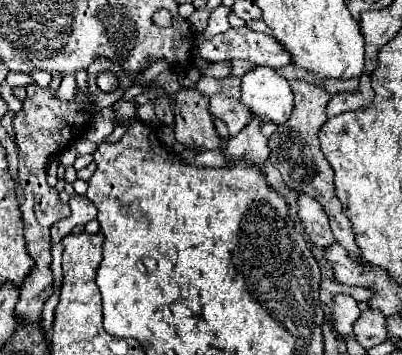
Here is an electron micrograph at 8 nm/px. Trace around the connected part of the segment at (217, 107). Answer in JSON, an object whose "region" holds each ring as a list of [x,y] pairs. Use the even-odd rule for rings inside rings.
{"region":[[[230,97],[210,99],[210,111],[226,123],[230,137],[236,137],[252,121],[250,109],[246,109],[246,105],[240,105],[238,99],[230,99]]]}

